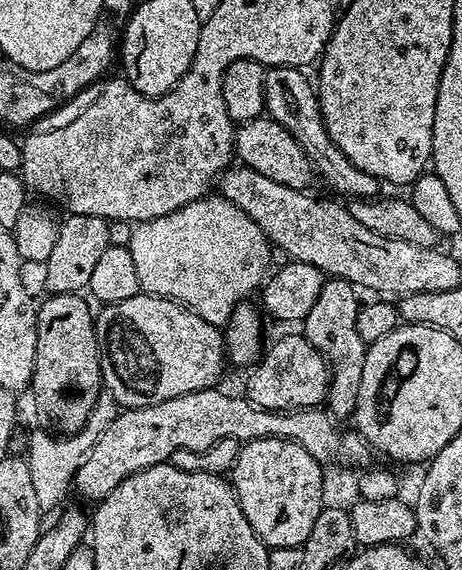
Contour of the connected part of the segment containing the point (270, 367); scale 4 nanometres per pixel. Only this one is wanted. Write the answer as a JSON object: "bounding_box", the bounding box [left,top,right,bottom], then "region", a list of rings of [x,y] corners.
{"bounding_box":[244,334,329,412],"region":[[[303,334],[279,337],[270,348],[268,345],[262,351],[248,372],[244,395],[263,410],[294,412],[300,408],[315,408],[326,399],[329,391],[329,366],[325,357]]]}

